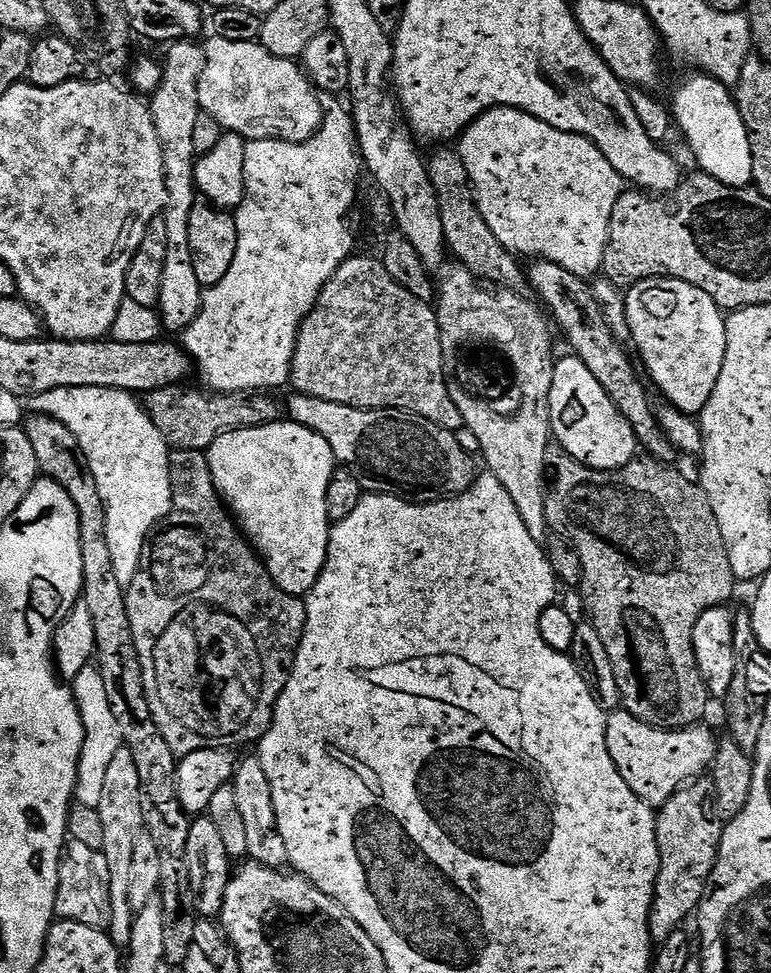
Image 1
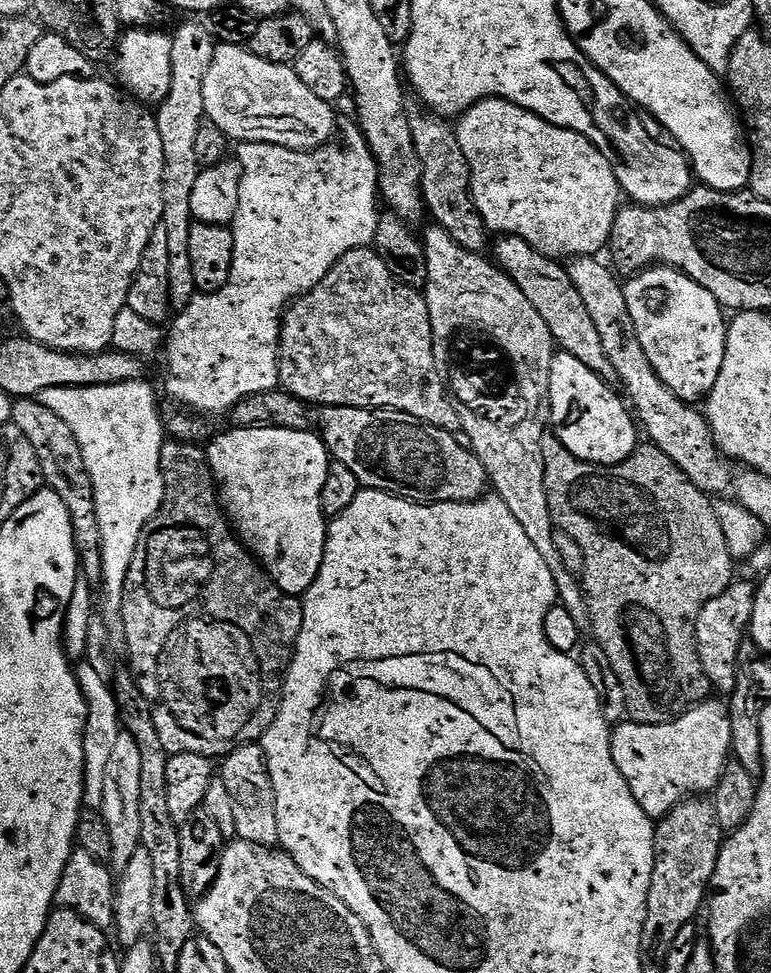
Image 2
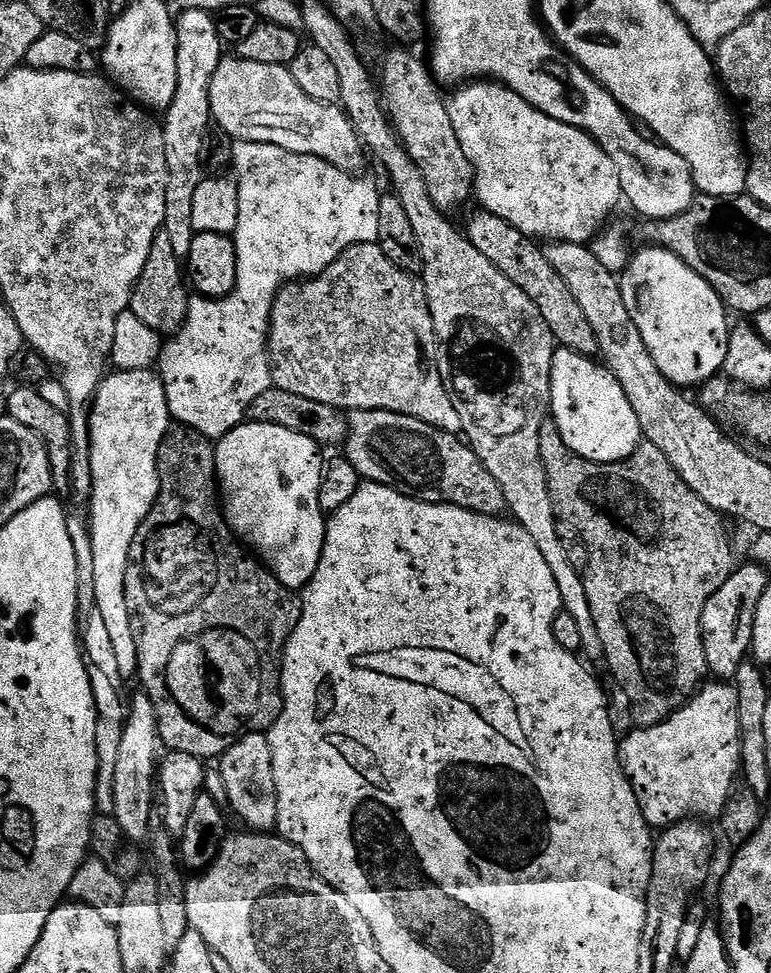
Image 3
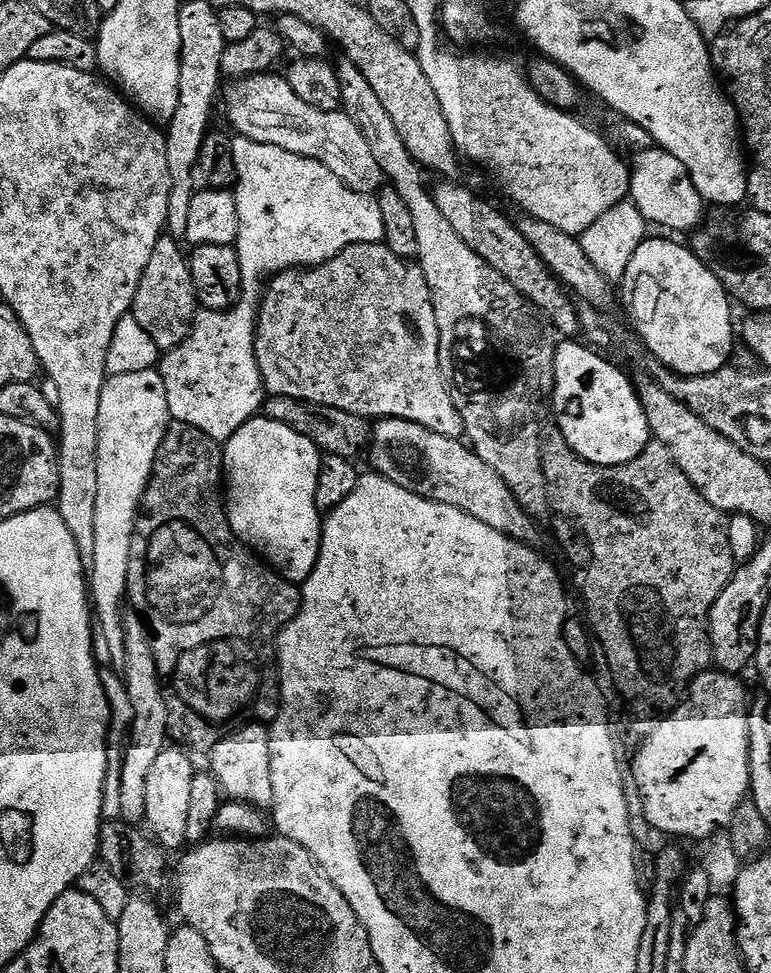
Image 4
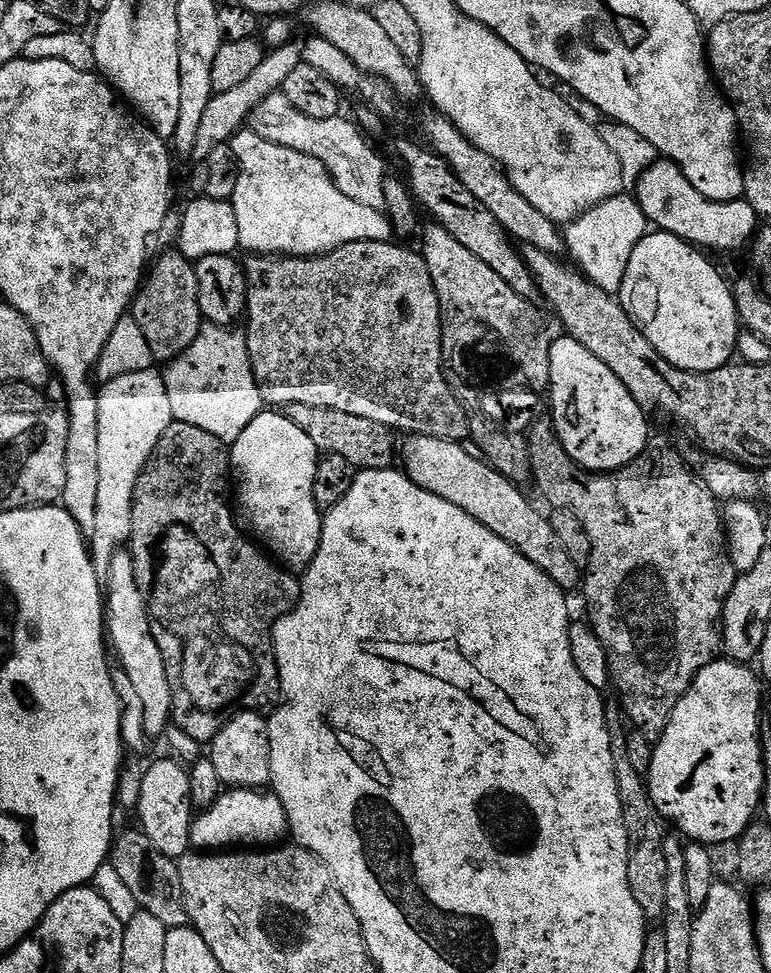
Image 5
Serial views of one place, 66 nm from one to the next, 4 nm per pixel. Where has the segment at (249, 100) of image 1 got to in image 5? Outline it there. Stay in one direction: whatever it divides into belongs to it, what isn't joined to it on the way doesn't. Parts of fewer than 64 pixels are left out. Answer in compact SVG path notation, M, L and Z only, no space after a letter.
M279 92L255 108L249 116L248 126L251 131L268 142L286 146L287 149L318 159L318 162L326 166L329 176L346 198L351 198L370 209L383 211L385 208L383 187L388 179L386 166L368 144L370 142L363 131L351 119L348 119L349 121L344 119L342 116L334 119L310 118L309 115L295 109L290 100Z

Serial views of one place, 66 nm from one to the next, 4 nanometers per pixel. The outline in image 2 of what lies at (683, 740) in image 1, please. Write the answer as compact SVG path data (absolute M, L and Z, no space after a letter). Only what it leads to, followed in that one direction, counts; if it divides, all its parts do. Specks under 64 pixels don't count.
M709 698L691 705L667 724L628 724L612 728L614 766L626 778L638 806L653 818L663 818L693 794L708 794L718 786L732 756L732 730L727 703Z

